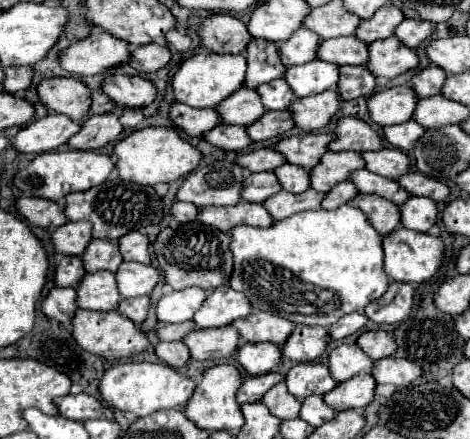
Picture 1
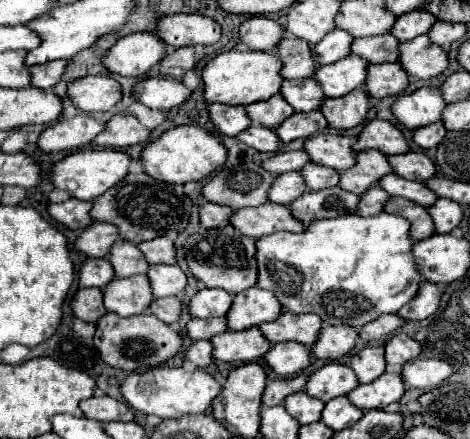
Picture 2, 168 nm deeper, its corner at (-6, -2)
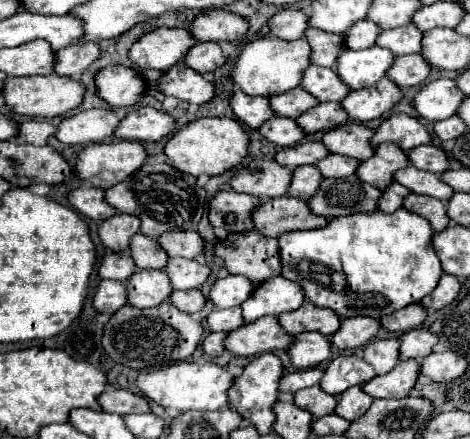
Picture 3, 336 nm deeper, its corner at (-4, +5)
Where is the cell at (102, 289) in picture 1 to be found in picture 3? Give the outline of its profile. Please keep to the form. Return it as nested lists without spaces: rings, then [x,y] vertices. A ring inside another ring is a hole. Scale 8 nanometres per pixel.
[[[138,270],[128,278],[126,302],[134,308],[152,308],[166,302],[172,288],[164,270]]]

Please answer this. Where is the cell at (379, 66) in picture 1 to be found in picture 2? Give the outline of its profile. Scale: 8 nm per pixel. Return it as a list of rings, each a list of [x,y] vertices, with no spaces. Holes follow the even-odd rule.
[[[420,35],[400,45],[400,63],[406,73],[418,79],[432,79],[446,71],[450,65],[448,49],[432,43],[428,35]]]

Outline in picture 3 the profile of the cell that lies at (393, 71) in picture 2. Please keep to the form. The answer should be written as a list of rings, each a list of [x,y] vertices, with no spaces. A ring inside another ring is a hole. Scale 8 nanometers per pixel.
[[[408,54],[408,56],[396,56],[394,64],[388,70],[388,78],[398,86],[398,88],[408,88],[408,86],[418,86],[420,82],[426,80],[430,74],[430,64],[422,60],[420,54]]]

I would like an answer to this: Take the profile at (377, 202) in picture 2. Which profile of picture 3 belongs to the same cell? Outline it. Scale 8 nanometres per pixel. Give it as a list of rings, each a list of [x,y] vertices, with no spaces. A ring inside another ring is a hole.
[[[392,182],[390,188],[386,188],[382,192],[382,196],[378,198],[378,210],[390,214],[390,212],[396,212],[400,206],[402,206],[402,200],[404,196],[408,196],[410,192],[406,188],[402,188],[398,182]]]

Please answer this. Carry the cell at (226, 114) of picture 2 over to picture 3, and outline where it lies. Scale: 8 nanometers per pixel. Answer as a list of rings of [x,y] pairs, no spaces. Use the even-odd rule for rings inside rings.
[[[234,92],[230,100],[230,108],[236,120],[248,128],[258,128],[266,118],[272,118],[268,98],[260,98],[260,96],[246,96],[242,92]]]

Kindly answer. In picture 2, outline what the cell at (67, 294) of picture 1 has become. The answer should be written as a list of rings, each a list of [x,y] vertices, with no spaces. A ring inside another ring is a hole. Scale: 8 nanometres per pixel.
[[[80,289],[72,301],[74,315],[82,321],[96,323],[100,315],[106,315],[106,307],[102,301],[102,289]]]

